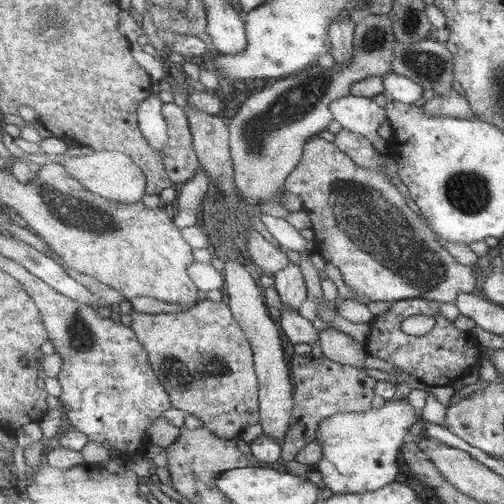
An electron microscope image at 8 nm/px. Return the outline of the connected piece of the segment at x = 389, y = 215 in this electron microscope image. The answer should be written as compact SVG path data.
M317 136L309 140L302 161L287 177L284 188L302 198L303 209L311 220L311 229L322 258L338 268L342 280L349 287L366 295L369 300L395 302L425 298L440 303L455 303L459 295L471 294L477 288L479 280L474 272L483 261L469 267L457 263L439 244L435 231L407 206L405 196L395 184L390 183L387 175L359 166L334 143Z

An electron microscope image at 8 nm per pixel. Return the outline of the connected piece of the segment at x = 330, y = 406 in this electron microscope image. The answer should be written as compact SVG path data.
M311 354L295 356L293 366L295 368L291 368L290 372L294 375L295 409L282 446L282 459L289 462L297 460L297 454L307 444L317 441L319 426L325 418L339 412L371 409L375 398L375 386L378 382L357 367L333 362L325 356L322 358L313 358Z

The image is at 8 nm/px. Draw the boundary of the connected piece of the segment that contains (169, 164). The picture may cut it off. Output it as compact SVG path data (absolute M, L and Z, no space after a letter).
M173 103L164 104L162 114L169 126L169 141L162 150L164 165L171 180L183 186L202 166L194 148L190 120L185 108Z

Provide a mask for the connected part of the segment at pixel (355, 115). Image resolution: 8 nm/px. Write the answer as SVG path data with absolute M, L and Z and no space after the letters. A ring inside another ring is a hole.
M348 95L331 104L330 110L334 120L346 129L365 136L381 154L387 155L391 150L391 141L379 136L381 124L388 121L386 108L375 104L371 98Z

